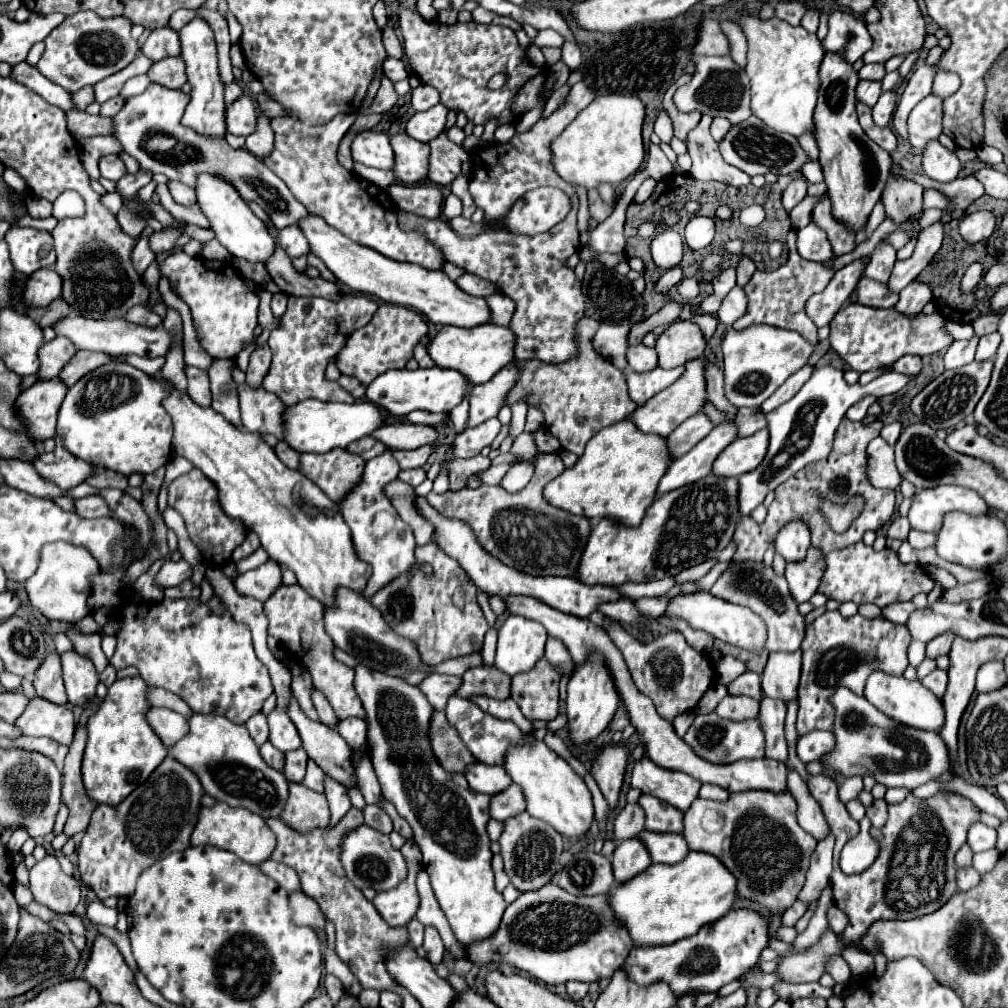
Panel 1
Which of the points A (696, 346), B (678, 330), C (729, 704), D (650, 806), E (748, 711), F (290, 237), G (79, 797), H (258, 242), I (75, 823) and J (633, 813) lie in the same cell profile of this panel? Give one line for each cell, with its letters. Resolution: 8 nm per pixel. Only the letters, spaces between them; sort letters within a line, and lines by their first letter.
A B
C E
D
F
G I
H
J

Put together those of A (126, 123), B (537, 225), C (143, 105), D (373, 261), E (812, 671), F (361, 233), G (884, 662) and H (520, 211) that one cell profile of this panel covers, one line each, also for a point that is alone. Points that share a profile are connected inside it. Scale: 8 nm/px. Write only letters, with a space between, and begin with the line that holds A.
A C
B H
D
E G
F

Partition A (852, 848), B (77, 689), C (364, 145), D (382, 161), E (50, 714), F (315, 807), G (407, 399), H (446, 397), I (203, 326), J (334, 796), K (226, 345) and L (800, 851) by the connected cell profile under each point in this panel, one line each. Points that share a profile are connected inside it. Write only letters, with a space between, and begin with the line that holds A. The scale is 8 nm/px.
A
B
C D
E
F
G H
I K
J
L

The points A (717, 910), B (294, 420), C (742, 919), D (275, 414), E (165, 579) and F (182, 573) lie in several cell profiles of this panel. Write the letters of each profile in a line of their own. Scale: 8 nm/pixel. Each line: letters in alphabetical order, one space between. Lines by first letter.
A
B
C
D
E F

